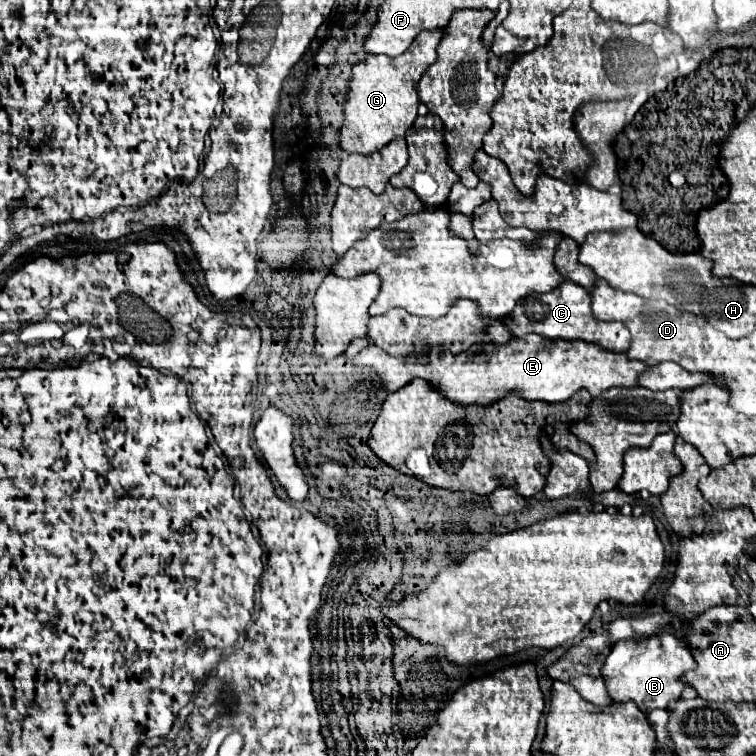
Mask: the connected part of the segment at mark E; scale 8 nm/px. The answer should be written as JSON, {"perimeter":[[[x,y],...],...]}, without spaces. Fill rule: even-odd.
{"perimeter":[[[524,335],[520,339],[512,339],[508,345],[472,347],[460,355],[452,355],[448,351],[434,349],[430,355],[428,367],[410,363],[410,361],[394,361],[394,357],[390,357],[386,351],[378,349],[378,347],[366,347],[364,351],[360,351],[360,355],[354,359],[354,363],[368,365],[372,371],[376,371],[386,381],[386,385],[390,385],[388,387],[390,391],[404,387],[414,377],[422,377],[422,379],[432,381],[448,399],[462,403],[462,405],[470,405],[470,403],[488,405],[488,403],[502,399],[510,391],[520,393],[528,401],[540,399],[540,401],[548,401],[548,403],[568,401],[572,395],[580,393],[582,389],[586,389],[592,397],[600,397],[610,387],[636,387],[638,379],[644,375],[644,371],[648,371],[646,363],[638,363],[636,359],[630,359],[626,353],[606,351],[606,349],[598,347],[596,343],[582,343],[582,341],[572,341],[572,339],[570,341],[568,339],[546,339],[540,335]]]}

